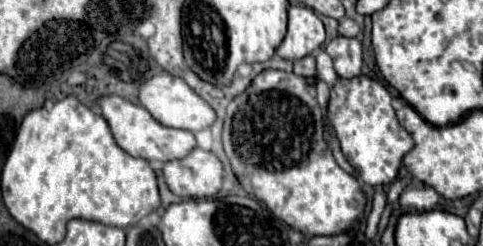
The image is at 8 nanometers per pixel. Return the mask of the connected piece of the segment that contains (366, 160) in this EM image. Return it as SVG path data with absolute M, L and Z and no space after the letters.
M365 75L349 81L349 93L343 91L343 95L339 95L331 89L325 121L335 131L345 159L355 167L361 181L367 185L391 183L397 177L403 155L413 147L411 135L397 121L386 85Z

